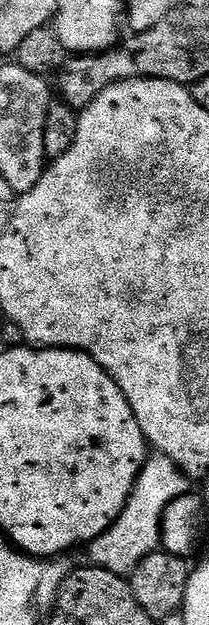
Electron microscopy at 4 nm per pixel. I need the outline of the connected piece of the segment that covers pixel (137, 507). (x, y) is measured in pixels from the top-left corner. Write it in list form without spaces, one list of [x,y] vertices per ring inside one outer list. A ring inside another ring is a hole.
[[[161,454],[147,455],[146,465],[140,470],[138,480],[134,483],[132,494],[124,510],[112,522],[104,534],[100,534],[88,545],[89,563],[95,568],[103,568],[117,576],[129,577],[130,573],[148,558],[148,554],[159,551],[162,543],[162,519],[170,503],[189,493],[192,481],[172,462],[172,458]]]

